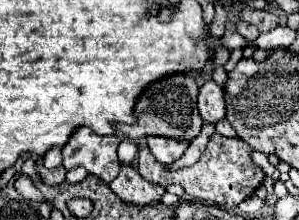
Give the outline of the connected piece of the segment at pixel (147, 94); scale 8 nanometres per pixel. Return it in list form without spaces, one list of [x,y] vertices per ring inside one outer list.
[[[174,72],[168,74],[142,90],[138,102],[134,106],[136,124],[114,124],[114,132],[120,138],[140,140],[142,136],[168,136],[176,140],[192,140],[200,134],[202,118],[196,106],[198,98],[198,84],[190,72]]]

